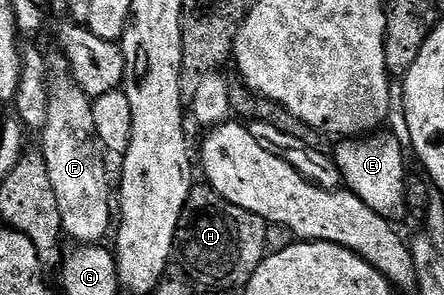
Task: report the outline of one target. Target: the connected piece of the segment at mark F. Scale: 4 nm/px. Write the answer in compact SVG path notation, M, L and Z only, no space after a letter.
M63 57L51 59L50 74L48 115L39 149L50 172L54 196L58 196L58 212L62 212L64 234L72 237L76 244L100 244L107 234L109 237L114 222L114 194L108 191L105 155L96 141L92 99L85 96L80 85L73 80Z

